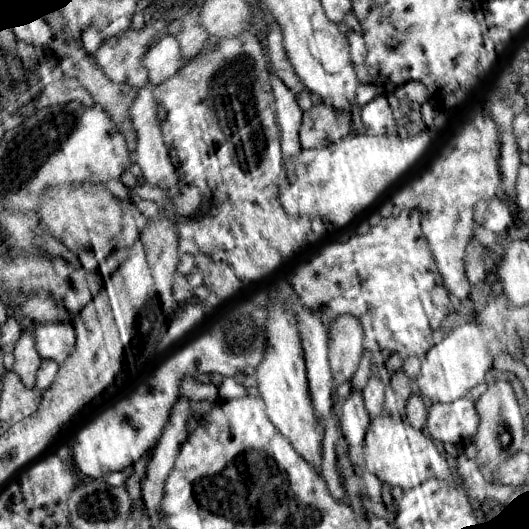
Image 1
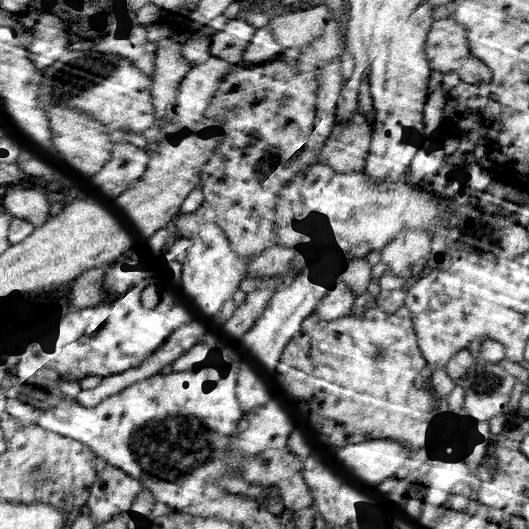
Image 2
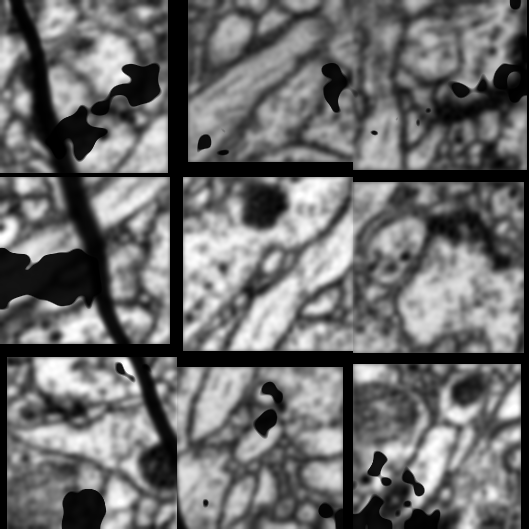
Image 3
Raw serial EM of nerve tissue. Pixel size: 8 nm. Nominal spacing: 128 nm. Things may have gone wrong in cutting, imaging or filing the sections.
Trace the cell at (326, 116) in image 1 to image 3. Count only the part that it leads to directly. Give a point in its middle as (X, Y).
(341, 126)

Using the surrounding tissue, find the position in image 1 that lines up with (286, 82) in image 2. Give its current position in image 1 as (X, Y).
(225, 68)

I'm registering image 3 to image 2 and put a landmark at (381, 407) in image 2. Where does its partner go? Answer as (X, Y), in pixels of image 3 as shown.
(362, 415)

